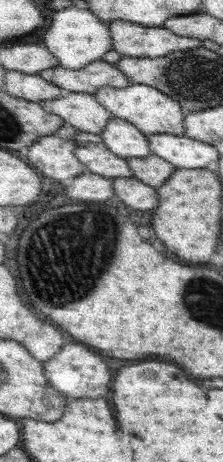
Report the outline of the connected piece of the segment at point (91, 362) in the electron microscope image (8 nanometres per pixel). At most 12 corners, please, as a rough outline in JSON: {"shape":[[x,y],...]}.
{"shape":[[84,344],[63,346],[44,364],[67,398],[100,398],[108,364]]}

